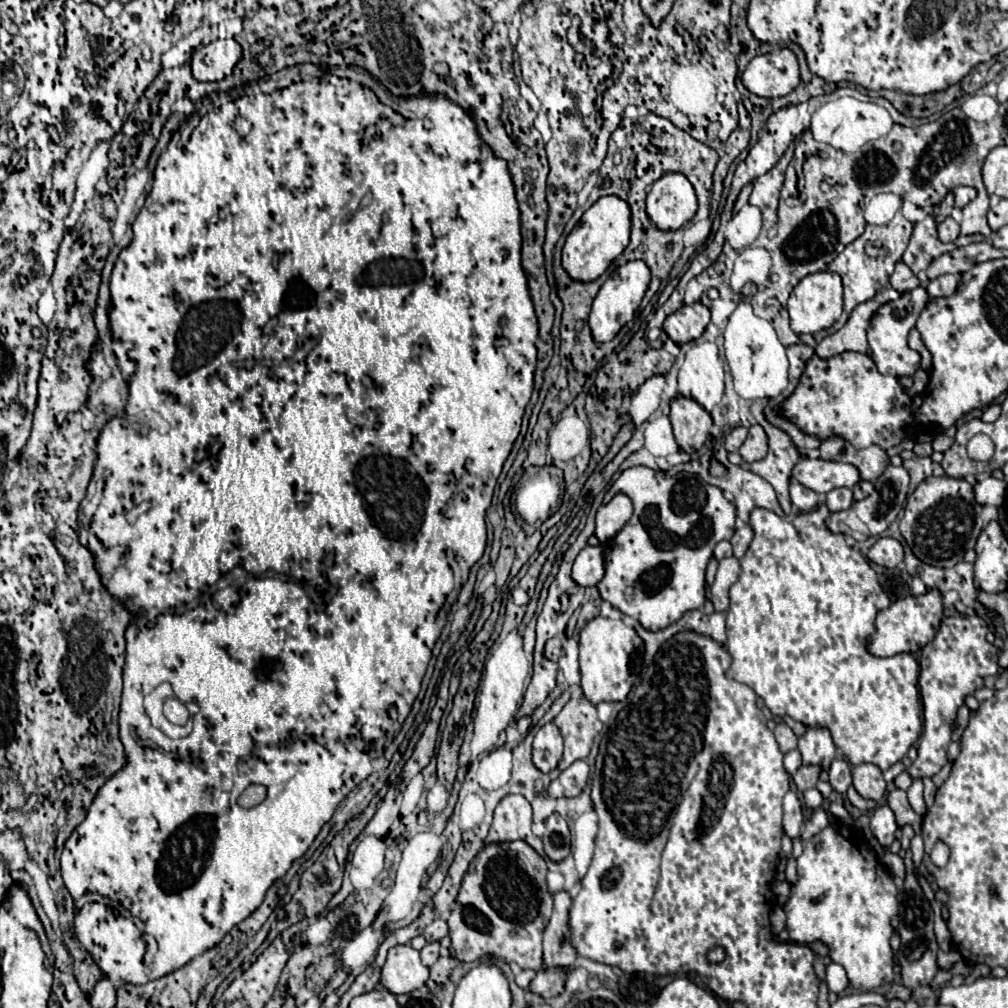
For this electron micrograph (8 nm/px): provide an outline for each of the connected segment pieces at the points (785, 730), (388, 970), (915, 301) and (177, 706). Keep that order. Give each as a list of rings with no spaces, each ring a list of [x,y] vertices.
[[[784,722],[776,724],[776,728],[774,728],[774,736],[776,736],[776,742],[778,742],[778,746],[780,746],[780,750],[782,750],[782,752],[794,750],[794,748],[796,748],[796,744],[798,744],[796,734],[794,734],[794,732],[784,724]]]
[[[394,946],[388,950],[388,958],[382,966],[380,984],[392,994],[406,994],[428,980],[428,968],[420,962],[420,952],[412,946]]]
[[[918,288],[920,292],[906,292],[894,302],[882,304],[874,318],[870,320],[868,328],[868,342],[872,348],[872,358],[880,372],[894,374],[894,376],[912,376],[920,368],[920,354],[916,350],[908,348],[908,332],[916,326],[916,316],[922,312],[924,304],[928,302],[928,292],[924,288]]]
[[[168,700],[166,704],[166,716],[168,720],[172,720],[174,724],[184,724],[190,716],[188,716],[188,710],[184,708],[184,704],[180,704],[178,700]]]

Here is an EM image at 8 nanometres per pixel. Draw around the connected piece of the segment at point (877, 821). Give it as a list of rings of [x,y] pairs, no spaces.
[[[888,804],[878,806],[872,816],[870,816],[870,830],[872,834],[878,838],[878,842],[882,846],[890,846],[894,840],[894,832],[896,832],[898,824],[894,820],[894,812],[890,810]]]

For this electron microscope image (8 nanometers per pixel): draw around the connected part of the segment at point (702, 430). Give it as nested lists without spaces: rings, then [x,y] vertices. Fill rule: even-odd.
[[[676,396],[672,400],[670,422],[676,442],[684,452],[696,452],[706,442],[712,428],[710,414],[700,408],[700,404],[684,396]]]

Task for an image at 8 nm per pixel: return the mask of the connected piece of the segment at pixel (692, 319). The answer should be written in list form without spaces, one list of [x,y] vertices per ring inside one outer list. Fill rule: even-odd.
[[[694,302],[670,314],[664,322],[664,332],[676,344],[686,344],[690,340],[700,338],[708,322],[710,322],[710,310],[704,304]]]

